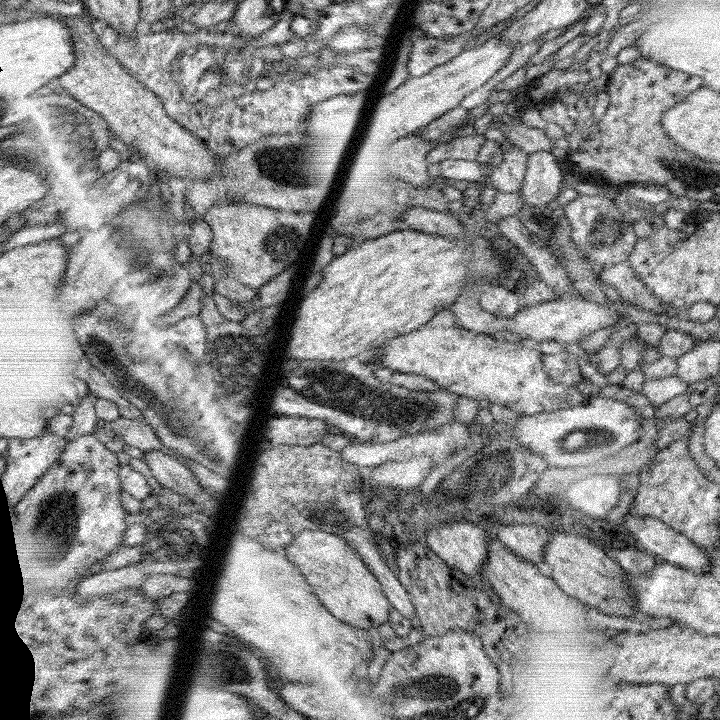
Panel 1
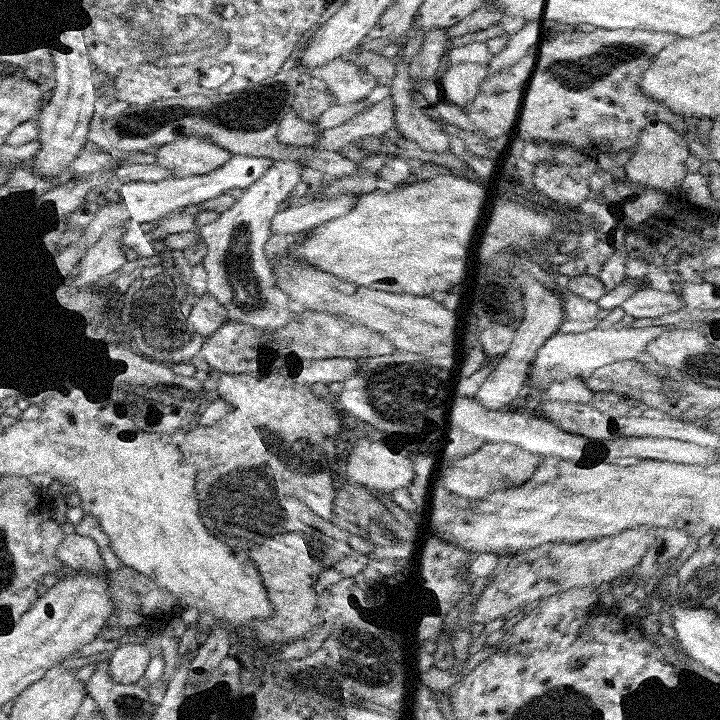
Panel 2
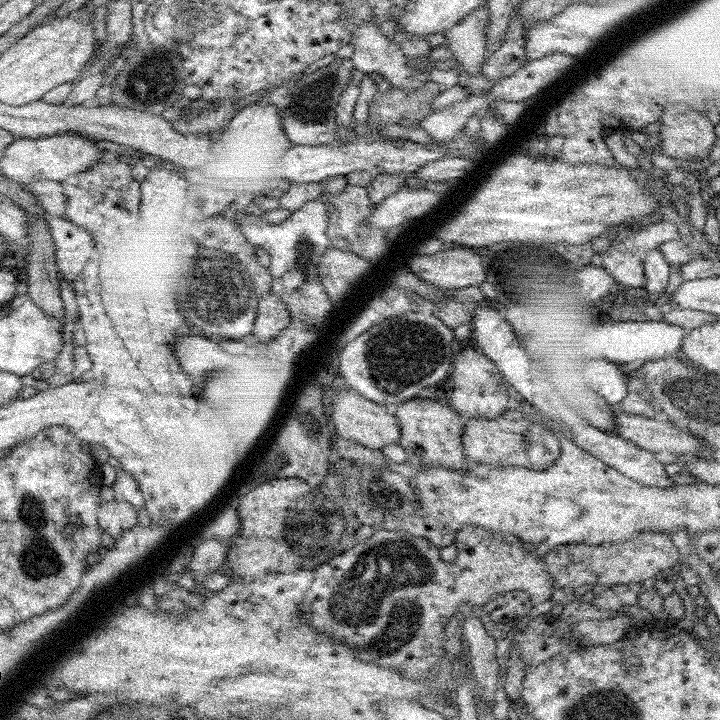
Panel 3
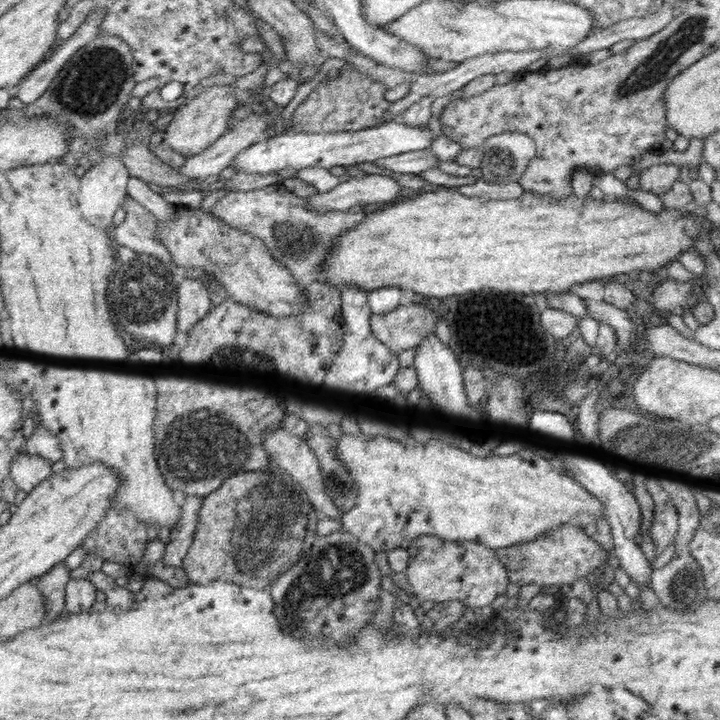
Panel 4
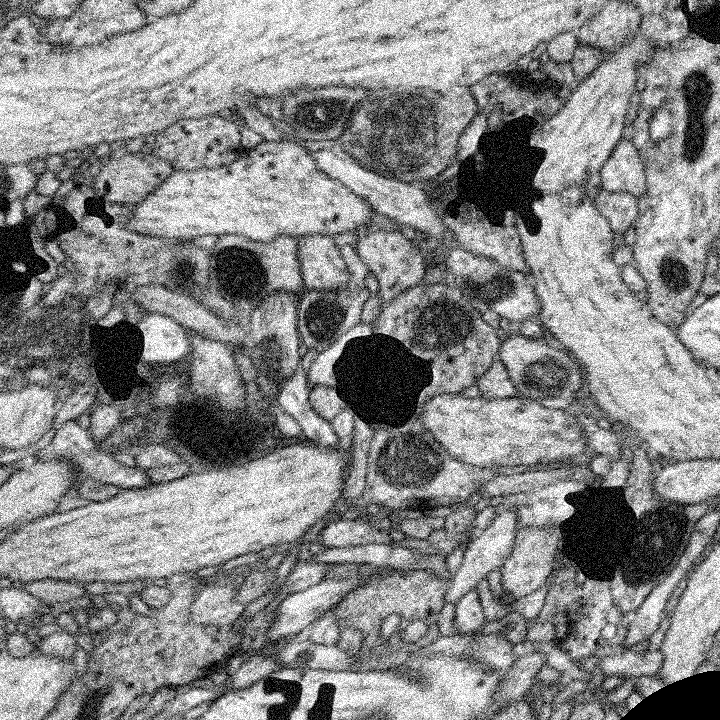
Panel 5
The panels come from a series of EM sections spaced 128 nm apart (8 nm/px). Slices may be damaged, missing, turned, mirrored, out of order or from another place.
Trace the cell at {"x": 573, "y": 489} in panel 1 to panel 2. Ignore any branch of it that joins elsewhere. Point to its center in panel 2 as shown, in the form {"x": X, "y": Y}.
{"x": 574, "y": 390}

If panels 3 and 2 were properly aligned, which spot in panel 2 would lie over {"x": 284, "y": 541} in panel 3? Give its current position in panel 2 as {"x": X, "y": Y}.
{"x": 296, "y": 598}

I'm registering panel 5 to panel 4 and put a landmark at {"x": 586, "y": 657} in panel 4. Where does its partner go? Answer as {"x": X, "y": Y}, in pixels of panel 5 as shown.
{"x": 63, "y": 99}

